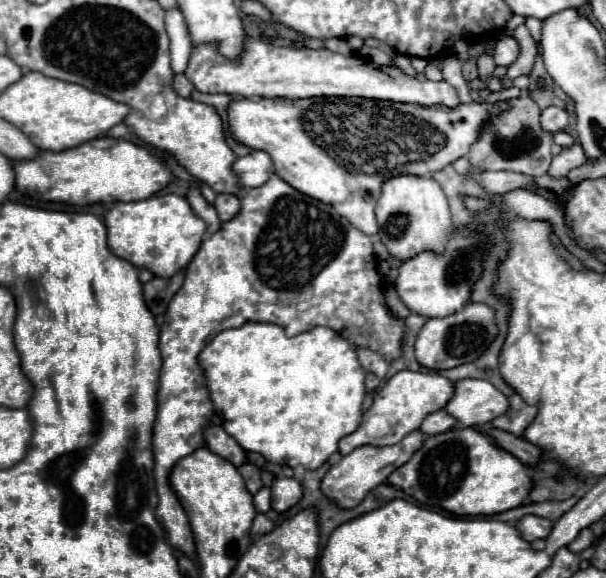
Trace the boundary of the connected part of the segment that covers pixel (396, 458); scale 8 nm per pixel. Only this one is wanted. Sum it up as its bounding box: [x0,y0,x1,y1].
[322,430,426,508]

